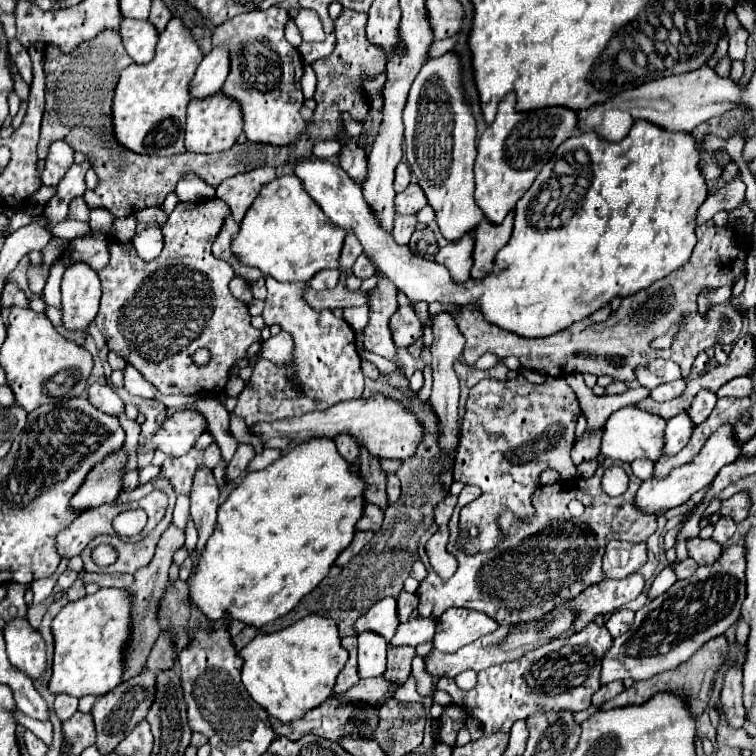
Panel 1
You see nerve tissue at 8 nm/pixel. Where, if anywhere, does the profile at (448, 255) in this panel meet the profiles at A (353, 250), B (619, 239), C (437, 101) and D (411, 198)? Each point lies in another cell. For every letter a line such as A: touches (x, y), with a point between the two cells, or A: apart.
A: apart
B: touches (449, 272)
C: touches (462, 237)
D: apart

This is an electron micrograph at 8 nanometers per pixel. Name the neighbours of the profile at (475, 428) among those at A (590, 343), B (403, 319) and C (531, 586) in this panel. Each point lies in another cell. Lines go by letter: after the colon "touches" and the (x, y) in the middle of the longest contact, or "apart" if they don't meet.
A: touches (556, 376)
B: apart
C: touches (460, 527)

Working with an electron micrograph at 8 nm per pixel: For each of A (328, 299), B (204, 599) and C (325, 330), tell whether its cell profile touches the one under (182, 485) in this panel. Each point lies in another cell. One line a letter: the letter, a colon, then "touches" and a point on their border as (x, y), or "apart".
A: apart
B: apart
C: apart

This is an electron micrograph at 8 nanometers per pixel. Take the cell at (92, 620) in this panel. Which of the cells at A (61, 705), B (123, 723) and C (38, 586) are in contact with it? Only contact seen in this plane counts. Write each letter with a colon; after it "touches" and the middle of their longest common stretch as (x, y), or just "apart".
A: touches (68, 695)
B: touches (108, 691)
C: apart

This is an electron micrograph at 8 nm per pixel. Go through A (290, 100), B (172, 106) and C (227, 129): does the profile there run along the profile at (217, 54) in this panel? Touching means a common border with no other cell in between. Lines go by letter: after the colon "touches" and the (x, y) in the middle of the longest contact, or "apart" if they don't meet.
A: touches (229, 62)
B: touches (192, 77)
C: touches (206, 97)

